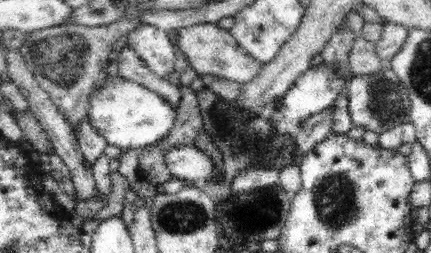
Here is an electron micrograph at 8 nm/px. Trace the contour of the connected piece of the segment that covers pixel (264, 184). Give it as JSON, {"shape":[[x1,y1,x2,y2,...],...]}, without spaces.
{"shape":[[246,167,234,177,231,189,235,194,254,193,280,185,280,169,267,167]]}

